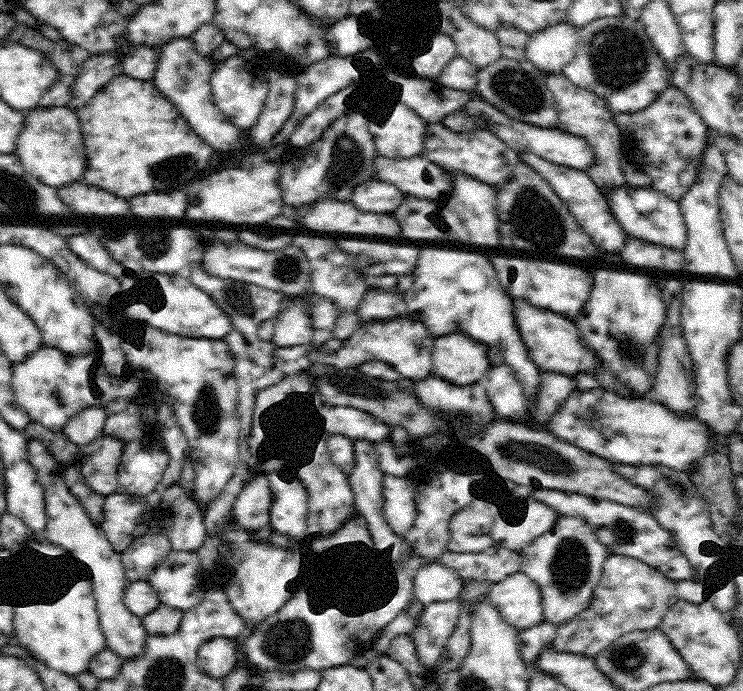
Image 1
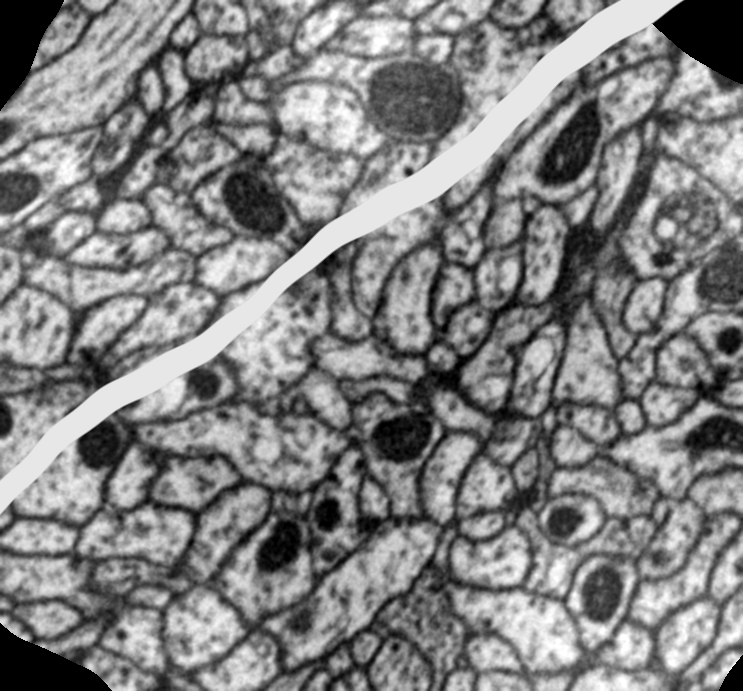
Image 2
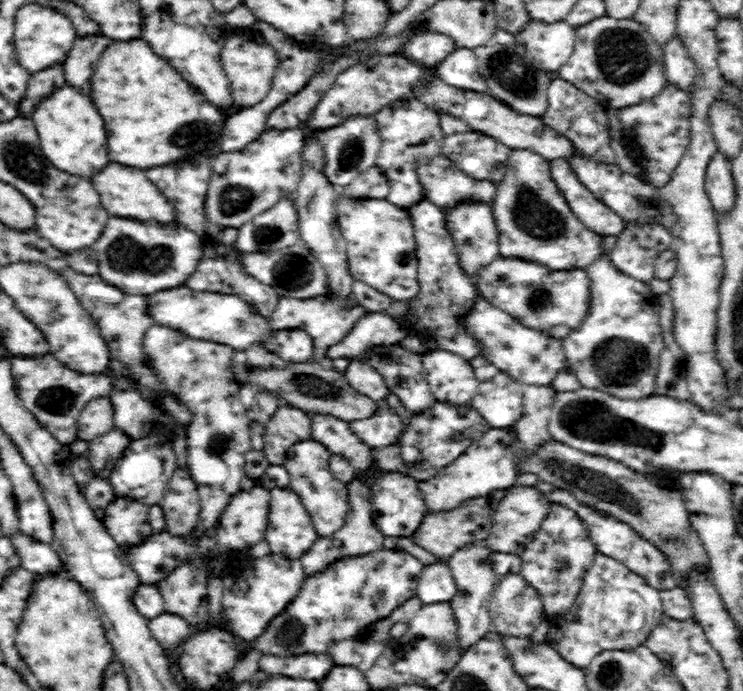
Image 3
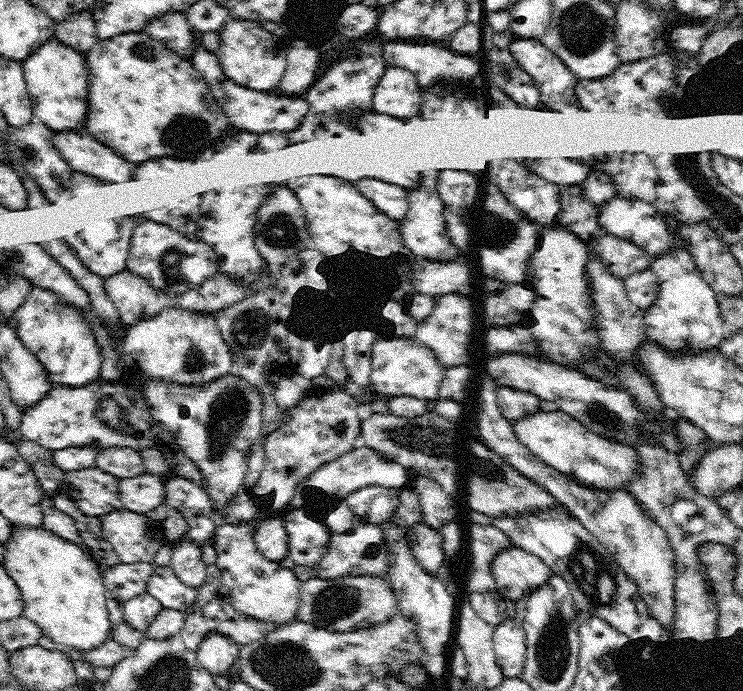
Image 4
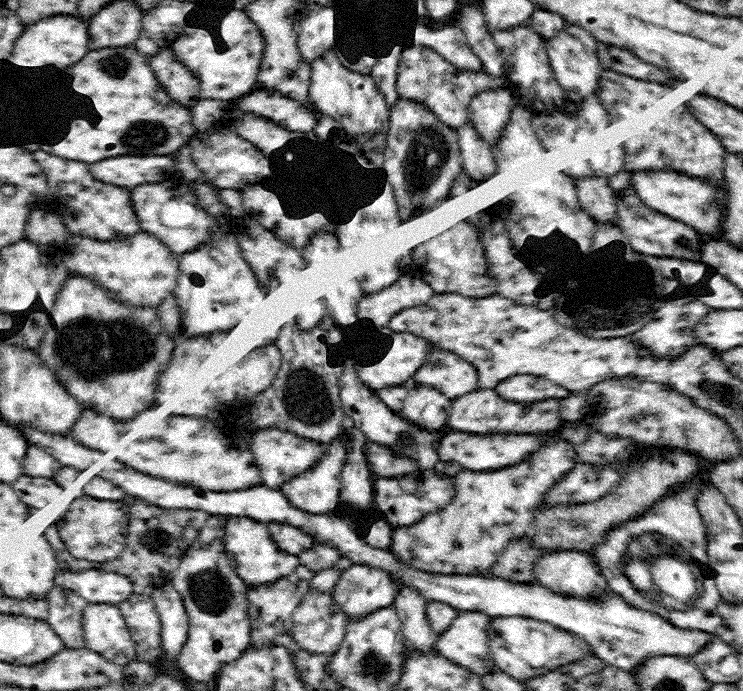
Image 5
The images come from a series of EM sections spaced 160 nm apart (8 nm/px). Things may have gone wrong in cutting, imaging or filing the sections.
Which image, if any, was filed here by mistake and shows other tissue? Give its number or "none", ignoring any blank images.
none

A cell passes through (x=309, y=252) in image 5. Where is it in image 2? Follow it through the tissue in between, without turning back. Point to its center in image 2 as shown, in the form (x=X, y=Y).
(x=335, y=355)

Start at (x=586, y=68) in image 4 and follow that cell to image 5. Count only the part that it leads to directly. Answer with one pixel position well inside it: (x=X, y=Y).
(x=574, y=57)

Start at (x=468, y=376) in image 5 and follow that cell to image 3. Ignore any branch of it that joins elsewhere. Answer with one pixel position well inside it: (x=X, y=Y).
(x=451, y=379)

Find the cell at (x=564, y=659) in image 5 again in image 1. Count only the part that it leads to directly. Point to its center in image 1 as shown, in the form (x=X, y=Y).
(x=518, y=597)

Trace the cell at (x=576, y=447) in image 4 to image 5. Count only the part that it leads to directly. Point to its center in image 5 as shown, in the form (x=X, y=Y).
(x=482, y=453)

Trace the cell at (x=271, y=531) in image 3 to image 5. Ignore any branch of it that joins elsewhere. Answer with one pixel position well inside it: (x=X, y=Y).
(x=320, y=491)

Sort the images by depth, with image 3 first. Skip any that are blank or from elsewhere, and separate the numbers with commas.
3, 1, 4, 2, 5

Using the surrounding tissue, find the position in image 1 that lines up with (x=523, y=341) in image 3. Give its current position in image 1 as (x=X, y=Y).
(x=538, y=323)

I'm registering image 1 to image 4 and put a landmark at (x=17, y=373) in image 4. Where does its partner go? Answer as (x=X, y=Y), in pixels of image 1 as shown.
(x=5, y=330)

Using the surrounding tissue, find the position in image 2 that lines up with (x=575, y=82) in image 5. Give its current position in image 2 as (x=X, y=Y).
(x=236, y=26)

